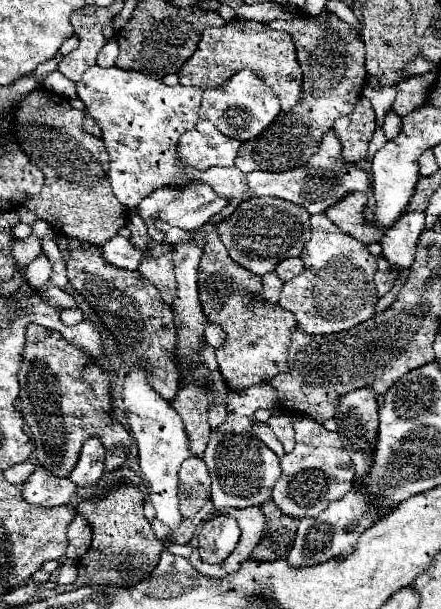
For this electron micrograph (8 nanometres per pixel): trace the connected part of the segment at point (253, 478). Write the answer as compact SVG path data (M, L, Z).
M250 386L246 390L226 390L228 416L226 422L210 432L210 442L204 450L204 462L212 478L210 498L216 512L224 508L248 508L262 506L272 498L272 488L280 476L278 456L252 432L252 414L258 408L276 408L278 398L272 386Z

